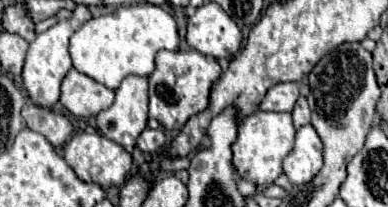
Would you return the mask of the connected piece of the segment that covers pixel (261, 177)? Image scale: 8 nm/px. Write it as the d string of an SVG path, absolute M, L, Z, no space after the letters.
M255 111L241 123L237 143L233 145L233 165L241 179L247 179L259 187L271 185L281 173L283 159L291 153L295 145L295 127L291 123L291 113L265 113Z

